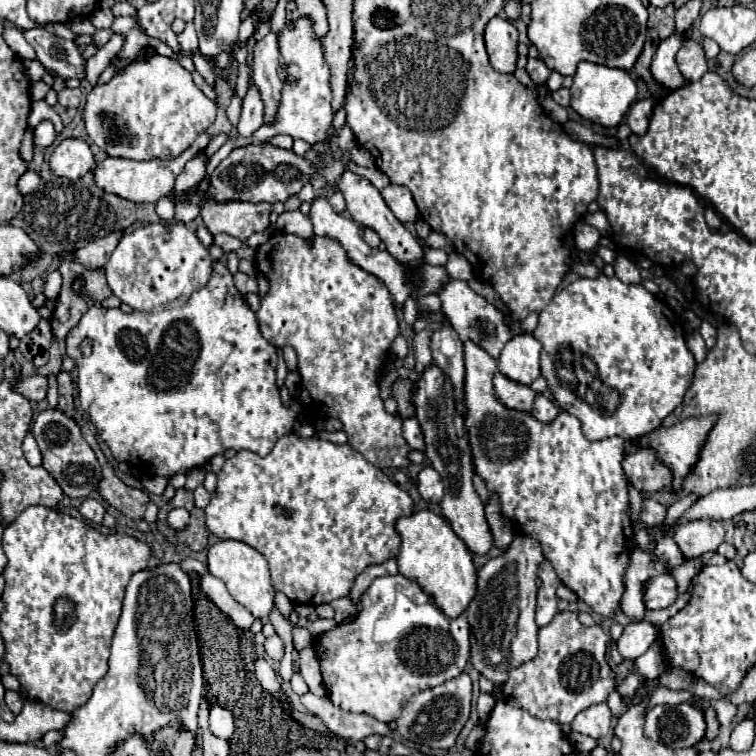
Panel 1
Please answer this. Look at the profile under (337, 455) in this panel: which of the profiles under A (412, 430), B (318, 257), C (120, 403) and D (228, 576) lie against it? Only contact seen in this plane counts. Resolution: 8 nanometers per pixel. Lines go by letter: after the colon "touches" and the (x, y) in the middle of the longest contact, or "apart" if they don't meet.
A: apart
B: touches (364, 456)
C: touches (269, 451)
D: touches (259, 552)

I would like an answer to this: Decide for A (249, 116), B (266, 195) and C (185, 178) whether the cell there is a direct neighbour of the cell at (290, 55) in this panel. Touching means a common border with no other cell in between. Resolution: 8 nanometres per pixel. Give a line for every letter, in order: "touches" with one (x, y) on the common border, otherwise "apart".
A: touches (251, 133)
B: touches (225, 158)
C: touches (200, 182)

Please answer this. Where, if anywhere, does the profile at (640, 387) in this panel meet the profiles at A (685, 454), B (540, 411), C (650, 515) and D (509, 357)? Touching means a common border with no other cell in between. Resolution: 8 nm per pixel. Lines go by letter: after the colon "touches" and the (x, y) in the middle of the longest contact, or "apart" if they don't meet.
A: touches (649, 432)
B: touches (554, 402)
C: apart
D: touches (540, 352)

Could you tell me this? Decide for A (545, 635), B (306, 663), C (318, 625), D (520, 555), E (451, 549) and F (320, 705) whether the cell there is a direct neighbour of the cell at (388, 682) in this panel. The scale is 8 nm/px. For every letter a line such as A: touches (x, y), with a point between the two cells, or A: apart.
A: apart
B: touches (319, 669)
C: touches (326, 630)
D: touches (469, 635)
E: touches (414, 582)
F: touches (354, 712)

